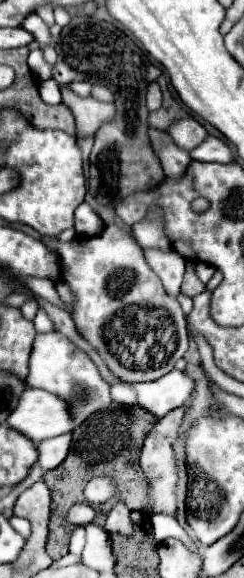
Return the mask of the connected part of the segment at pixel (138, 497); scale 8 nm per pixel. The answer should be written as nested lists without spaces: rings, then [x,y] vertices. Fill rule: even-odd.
[[[112,404],[108,410],[100,410],[92,416],[88,416],[72,432],[74,440],[72,440],[70,454],[66,456],[66,460],[58,468],[44,474],[44,482],[52,492],[50,536],[48,536],[48,544],[46,544],[46,550],[52,556],[52,560],[58,560],[64,554],[68,554],[68,540],[70,540],[70,534],[72,534],[74,526],[70,526],[66,522],[66,514],[68,514],[70,506],[84,500],[84,486],[88,484],[90,478],[94,478],[94,476],[114,478],[118,482],[120,496],[130,510],[138,510],[138,512],[148,512],[150,510],[148,480],[144,478],[144,474],[140,470],[138,456],[140,456],[146,432],[150,432],[150,428],[156,420],[158,418],[150,416],[138,404],[134,404],[134,406]],[[134,446],[136,446],[136,454],[134,454]]]

